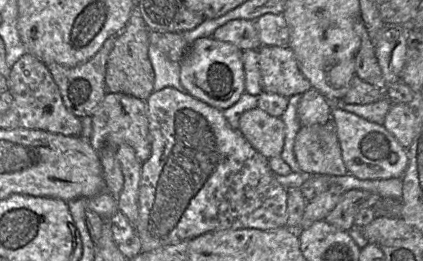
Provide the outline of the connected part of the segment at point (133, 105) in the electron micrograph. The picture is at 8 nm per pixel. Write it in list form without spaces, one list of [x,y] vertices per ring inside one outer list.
[[[108,92],[91,117],[92,133],[89,142],[99,156],[103,151],[117,152],[120,145],[128,144],[142,164],[150,157],[151,136],[146,101],[123,93]]]

